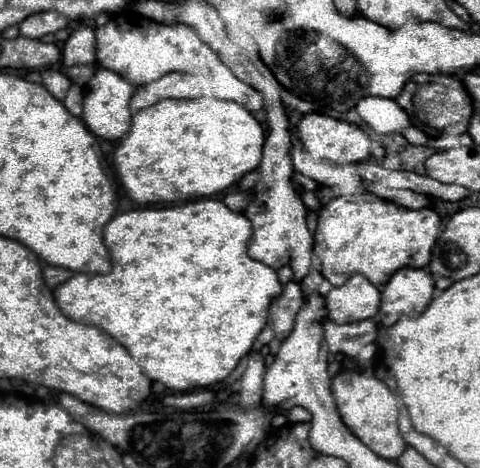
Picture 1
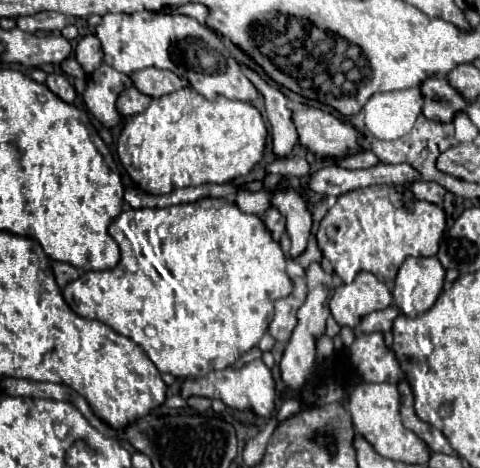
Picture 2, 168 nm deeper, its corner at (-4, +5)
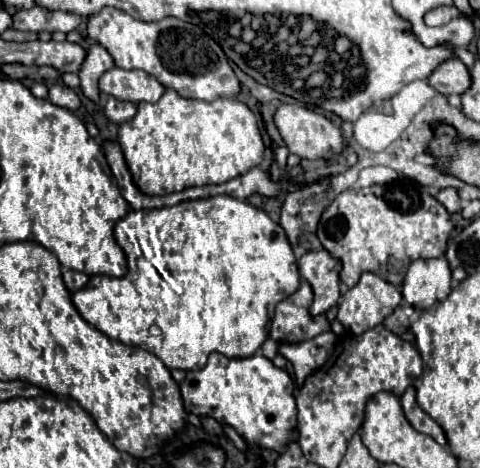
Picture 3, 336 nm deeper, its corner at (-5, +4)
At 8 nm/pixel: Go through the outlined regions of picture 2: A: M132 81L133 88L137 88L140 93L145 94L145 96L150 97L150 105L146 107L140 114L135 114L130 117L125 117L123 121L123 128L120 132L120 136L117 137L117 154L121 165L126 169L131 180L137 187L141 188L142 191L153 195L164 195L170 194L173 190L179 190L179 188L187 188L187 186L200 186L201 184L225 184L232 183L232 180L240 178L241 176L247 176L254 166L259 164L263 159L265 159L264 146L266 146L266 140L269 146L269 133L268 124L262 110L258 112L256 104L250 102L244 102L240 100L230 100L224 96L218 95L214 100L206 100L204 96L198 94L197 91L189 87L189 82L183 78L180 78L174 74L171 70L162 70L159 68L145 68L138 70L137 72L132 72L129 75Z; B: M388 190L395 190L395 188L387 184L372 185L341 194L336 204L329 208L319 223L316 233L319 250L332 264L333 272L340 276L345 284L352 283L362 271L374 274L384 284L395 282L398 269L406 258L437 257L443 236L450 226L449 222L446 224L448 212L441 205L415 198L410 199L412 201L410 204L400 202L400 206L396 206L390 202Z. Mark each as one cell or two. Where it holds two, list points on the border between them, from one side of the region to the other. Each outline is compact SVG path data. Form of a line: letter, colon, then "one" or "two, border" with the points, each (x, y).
A: two, border (188, 87), (180, 87), (151, 99)
B: one

